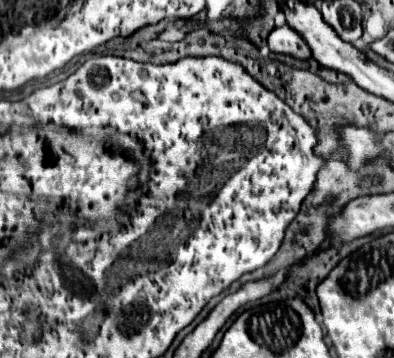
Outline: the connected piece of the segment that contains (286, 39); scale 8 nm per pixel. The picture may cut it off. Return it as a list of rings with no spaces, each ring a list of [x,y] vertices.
[[[284,24],[280,28],[274,28],[270,32],[268,46],[276,54],[288,54],[288,56],[294,56],[298,60],[308,60],[312,56],[304,38],[296,30],[288,28],[288,24]]]

